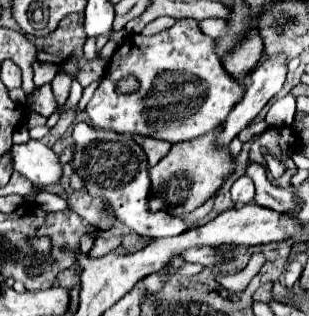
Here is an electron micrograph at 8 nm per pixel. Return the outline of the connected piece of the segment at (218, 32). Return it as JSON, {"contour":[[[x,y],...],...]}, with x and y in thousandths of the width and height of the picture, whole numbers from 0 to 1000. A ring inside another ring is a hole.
{"contour":[[[722,57],[644,63],[644,89],[650,89],[657,108],[670,108],[670,114],[683,114],[683,120],[709,120],[709,114],[722,114],[722,108],[741,95],[741,82],[735,82],[735,70],[728,70]]]}

